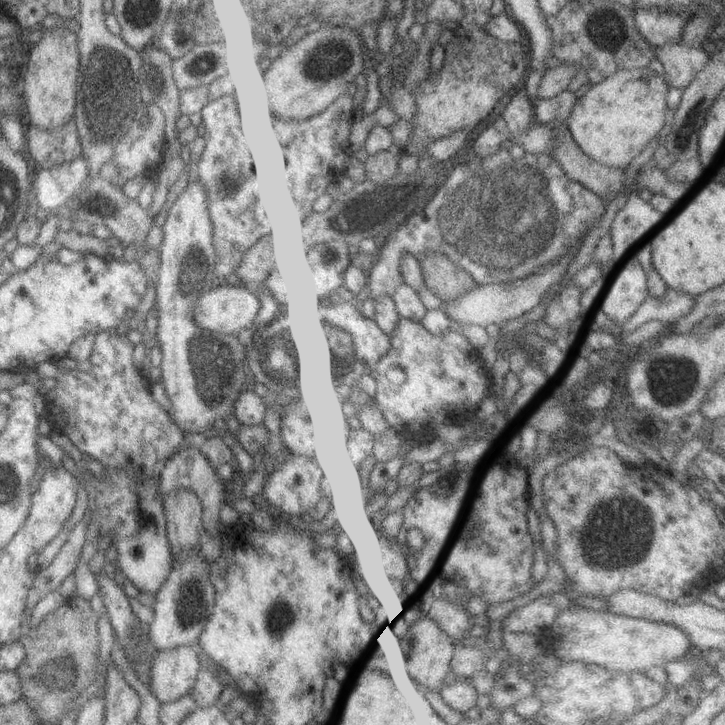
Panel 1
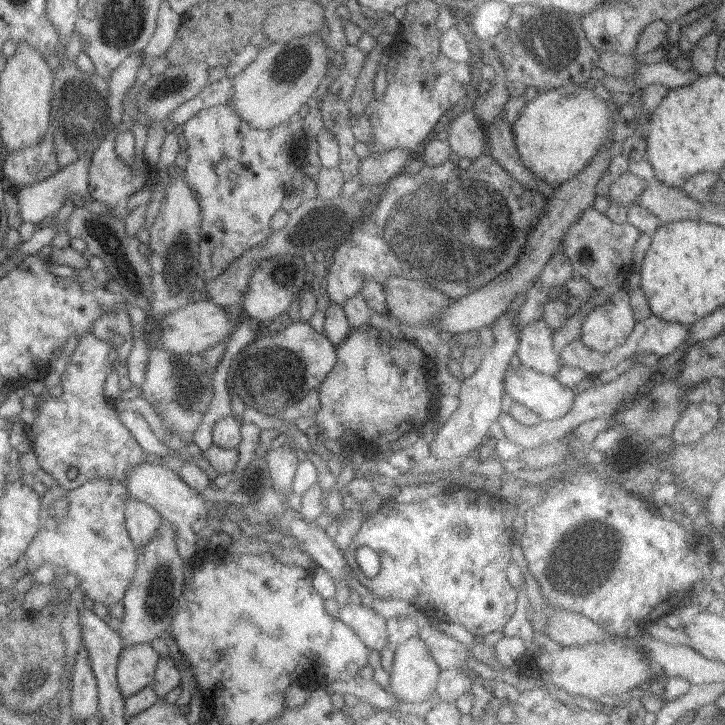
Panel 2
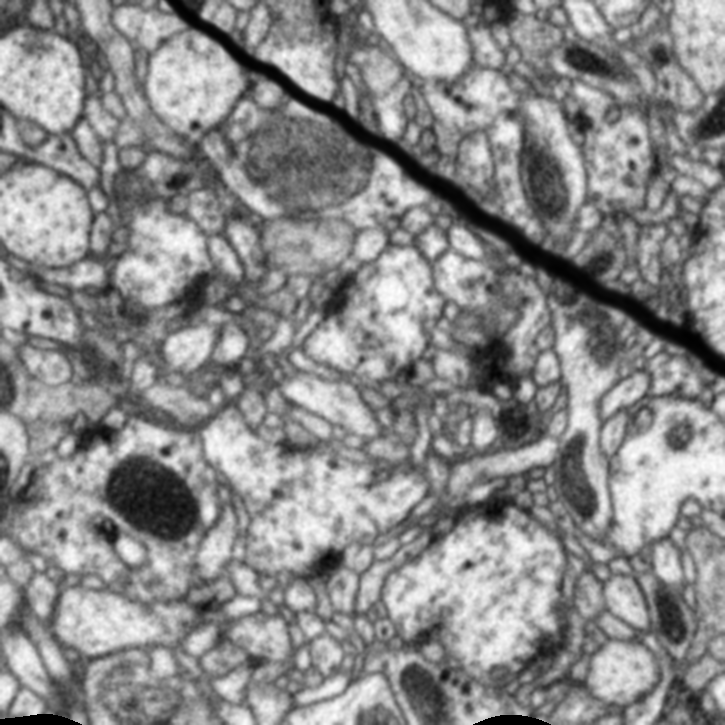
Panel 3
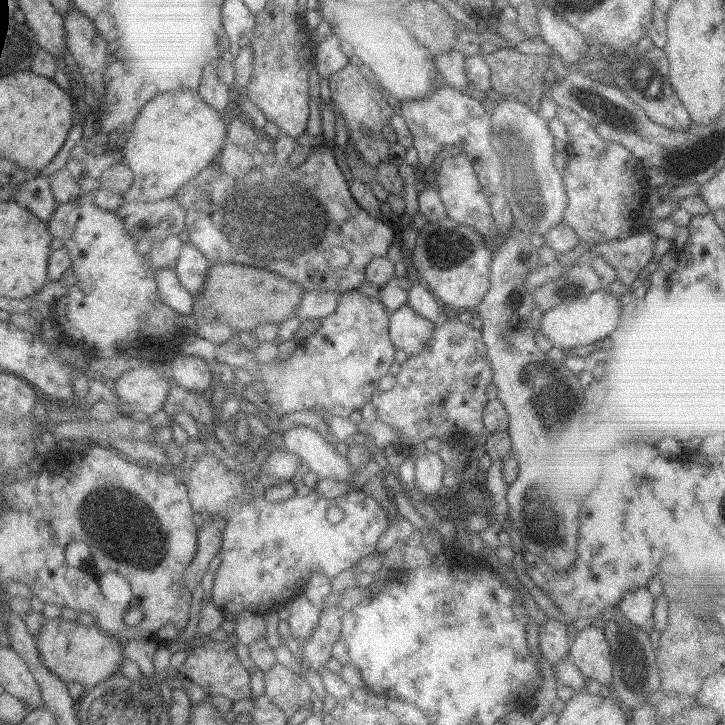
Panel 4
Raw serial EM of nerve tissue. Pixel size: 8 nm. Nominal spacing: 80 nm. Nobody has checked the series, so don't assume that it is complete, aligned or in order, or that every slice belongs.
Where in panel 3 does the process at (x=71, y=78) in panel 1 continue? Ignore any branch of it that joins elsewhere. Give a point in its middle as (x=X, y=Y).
(x=705, y=41)

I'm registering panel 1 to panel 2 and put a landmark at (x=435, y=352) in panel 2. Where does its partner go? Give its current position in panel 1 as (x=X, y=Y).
(x=485, y=338)

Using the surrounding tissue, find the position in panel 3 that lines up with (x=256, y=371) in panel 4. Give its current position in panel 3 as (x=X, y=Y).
(x=294, y=326)

